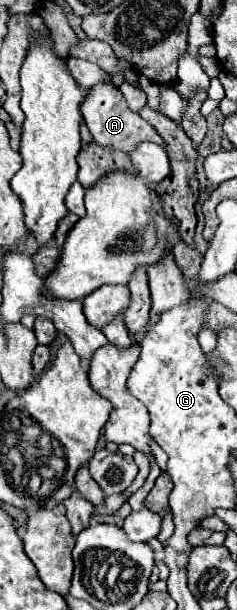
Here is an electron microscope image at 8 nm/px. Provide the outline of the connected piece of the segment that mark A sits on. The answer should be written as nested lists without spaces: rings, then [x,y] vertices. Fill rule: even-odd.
[[[96,83],[88,87],[86,99],[82,101],[82,117],[90,129],[92,139],[104,147],[114,147],[124,153],[130,153],[138,143],[144,143],[144,141],[152,141],[162,147],[166,145],[164,139],[158,135],[158,131],[150,123],[146,123],[138,113],[130,111],[126,99],[118,91],[118,87],[114,87],[112,83]]]

